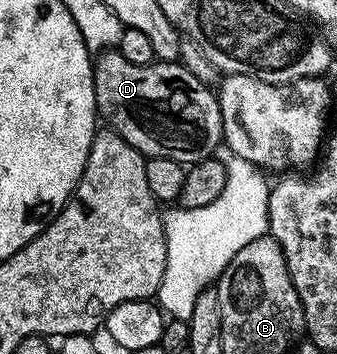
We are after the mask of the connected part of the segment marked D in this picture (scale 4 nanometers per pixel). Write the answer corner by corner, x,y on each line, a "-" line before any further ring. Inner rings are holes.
107,49
93,60
94,65
94,92
96,93
96,105
98,106
98,114
104,120
107,119
109,126
120,137
124,137
124,141
128,141
128,145
132,145
142,155
155,159
156,157
168,157
172,161
183,165
198,163
201,159
211,158
223,146
222,138
222,114
220,113
220,105
218,104
217,94
207,84
200,82
196,77
192,77
192,73
188,73
188,69
183,67
178,61
155,61
148,65
132,65
132,61
124,61
124,57
117,49

